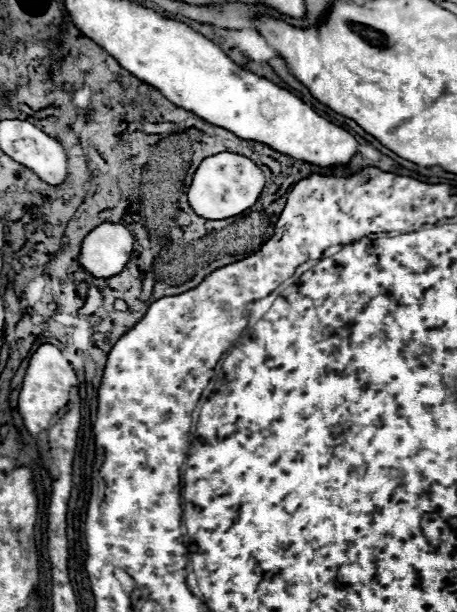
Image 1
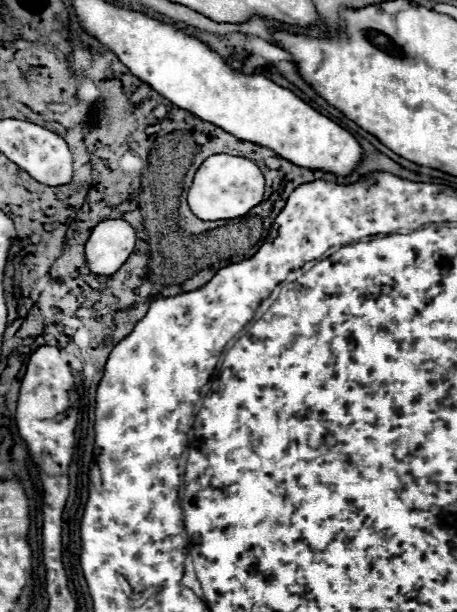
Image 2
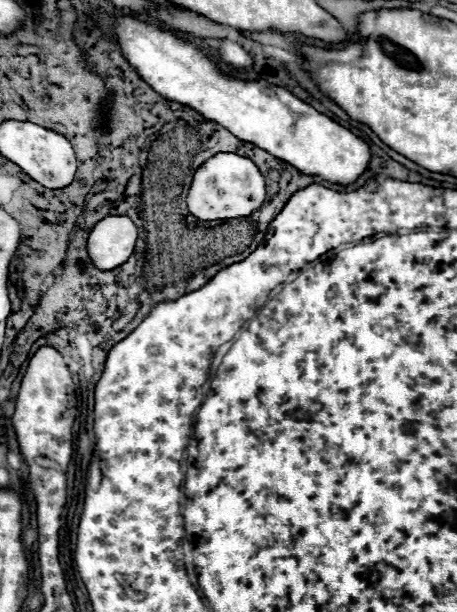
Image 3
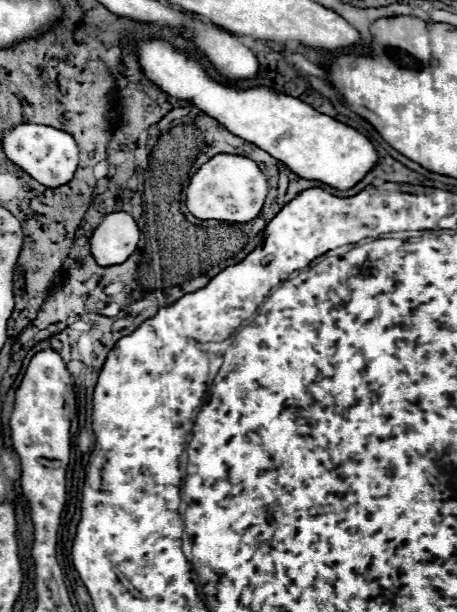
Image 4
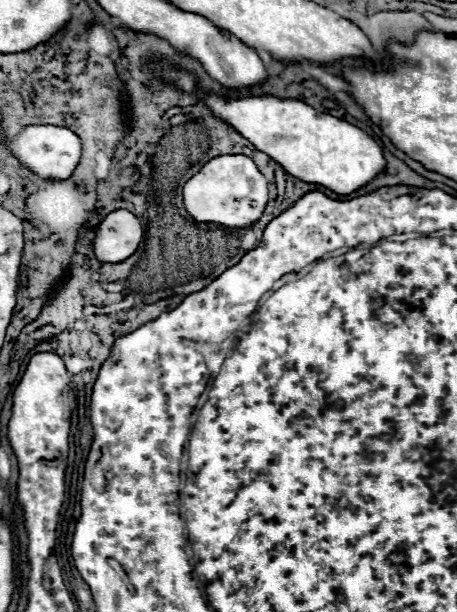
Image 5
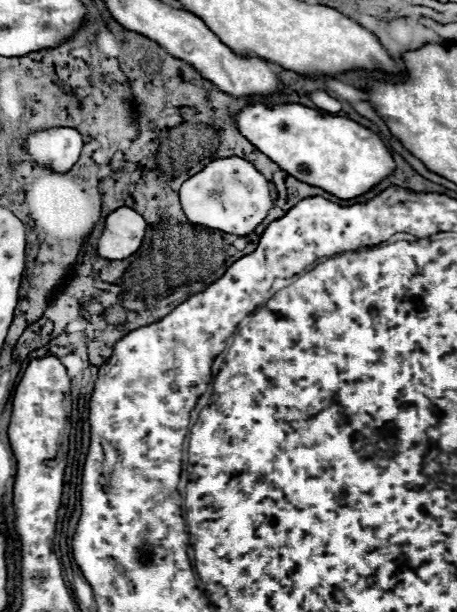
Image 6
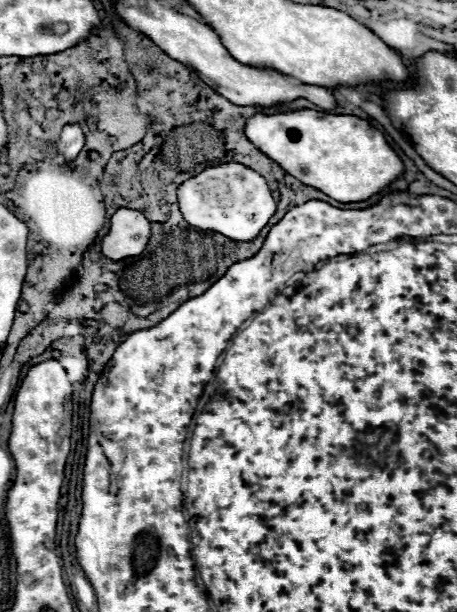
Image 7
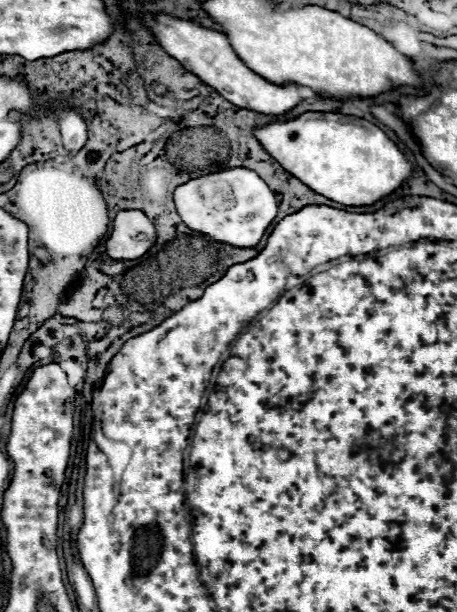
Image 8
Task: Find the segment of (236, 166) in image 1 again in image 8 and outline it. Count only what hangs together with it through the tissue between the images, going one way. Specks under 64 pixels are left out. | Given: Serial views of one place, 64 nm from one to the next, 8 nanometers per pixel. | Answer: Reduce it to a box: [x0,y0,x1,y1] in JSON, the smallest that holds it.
[174,168,276,248]

